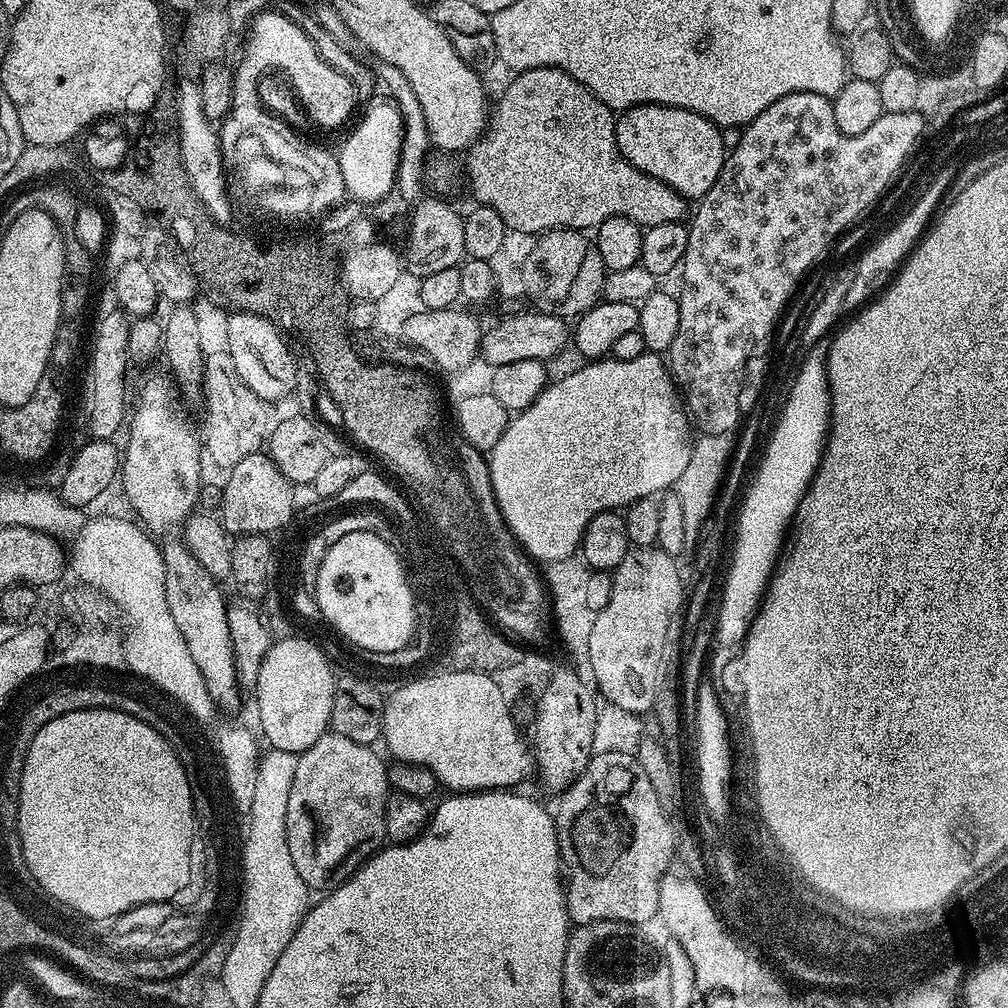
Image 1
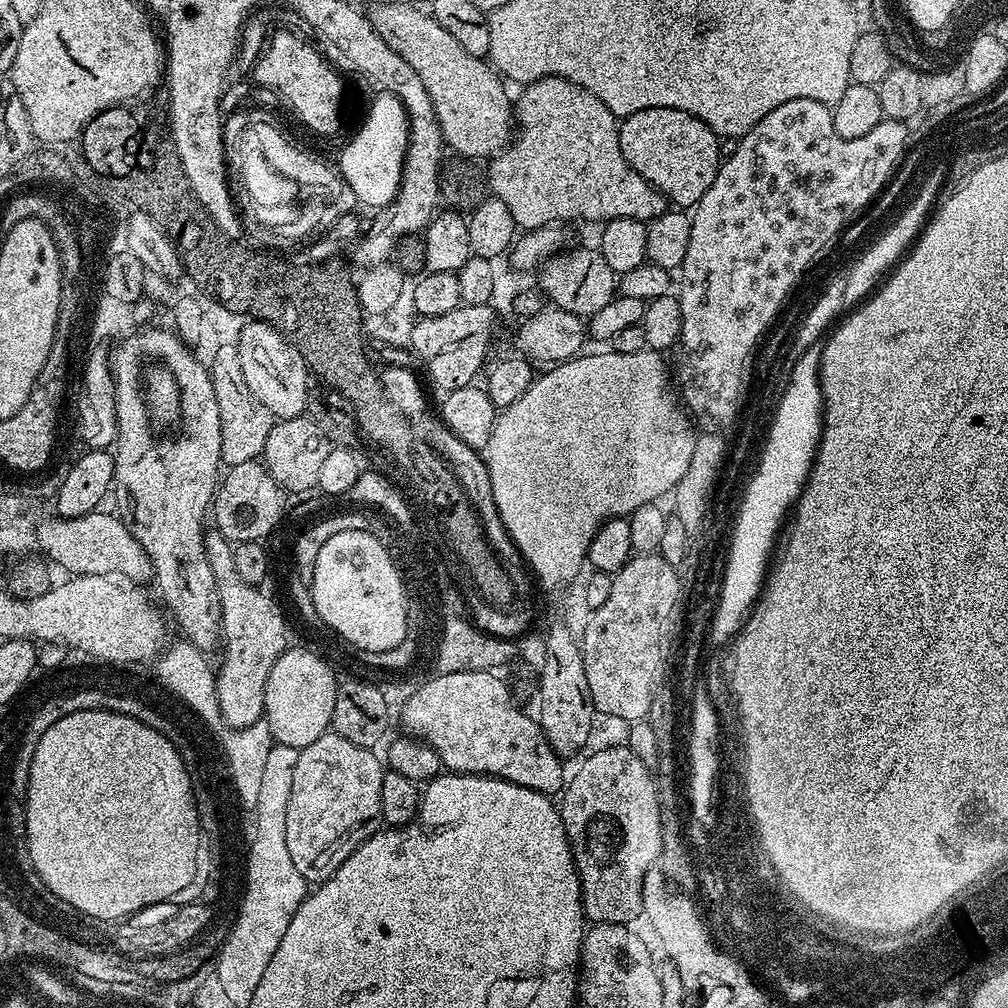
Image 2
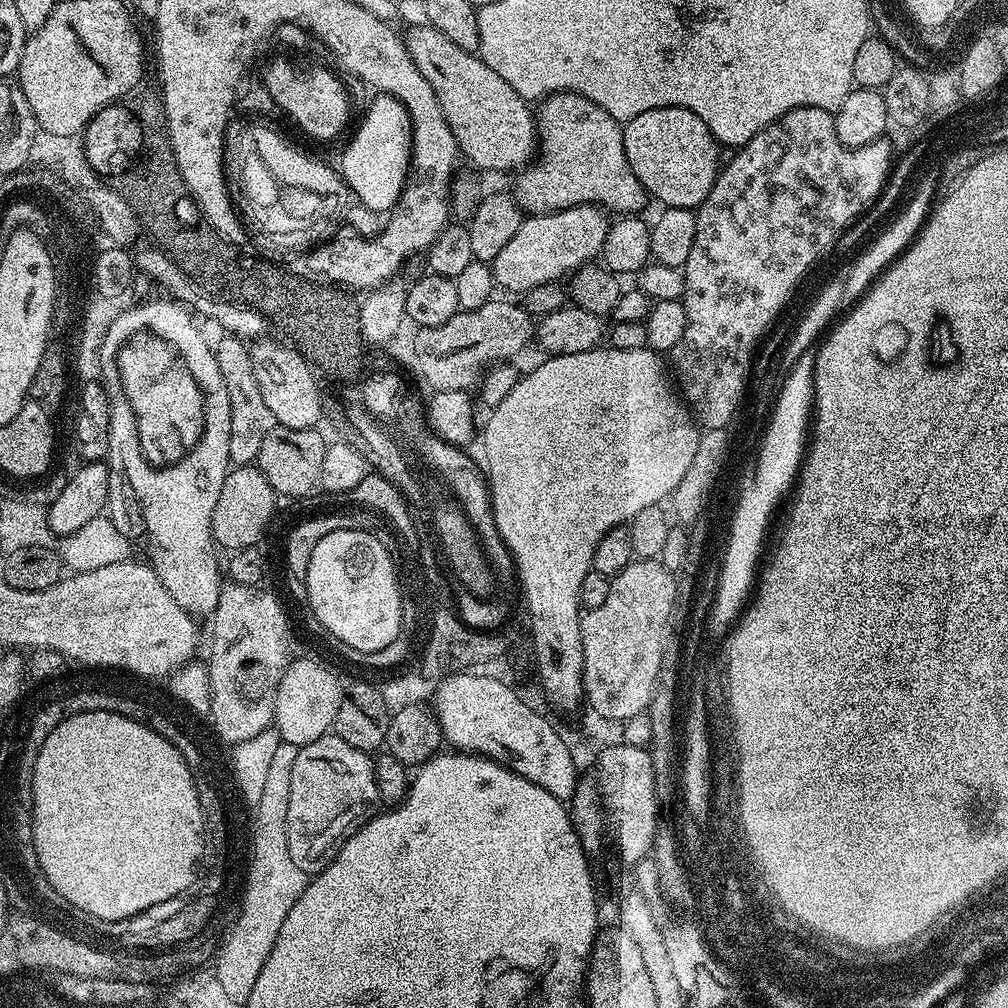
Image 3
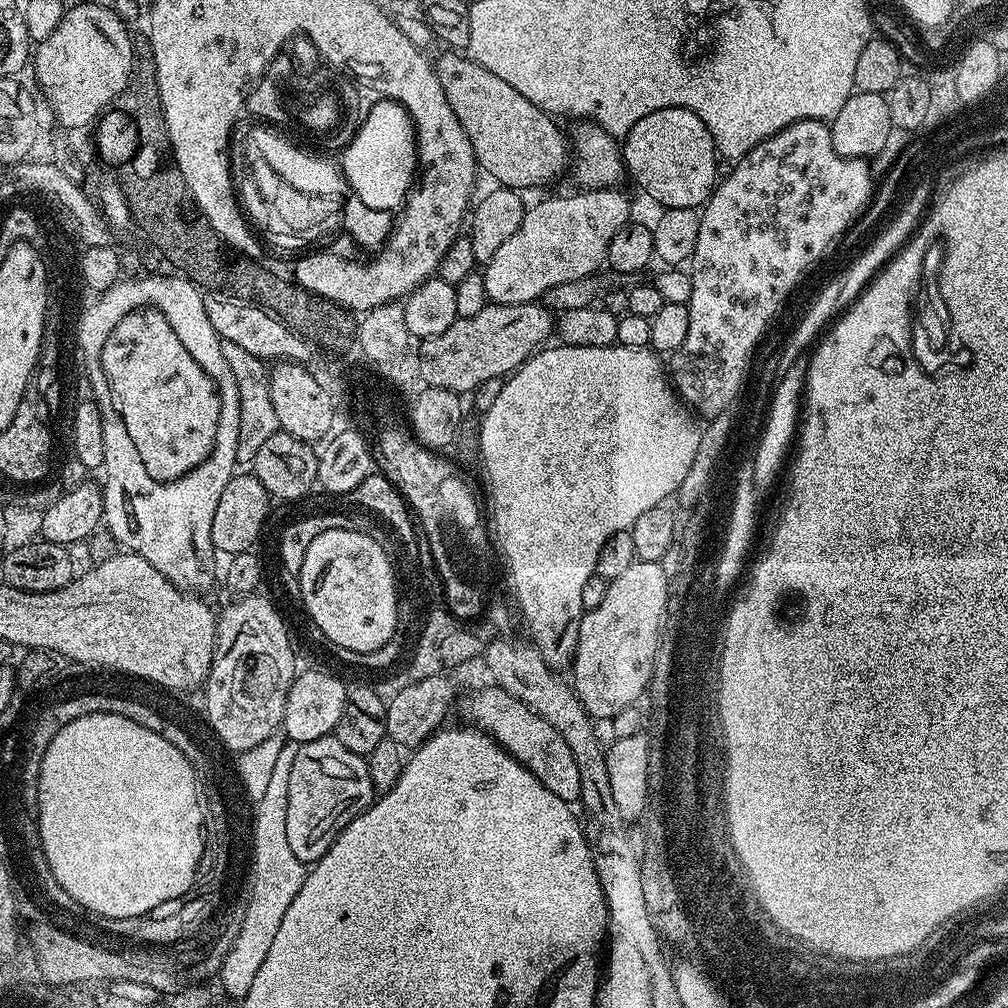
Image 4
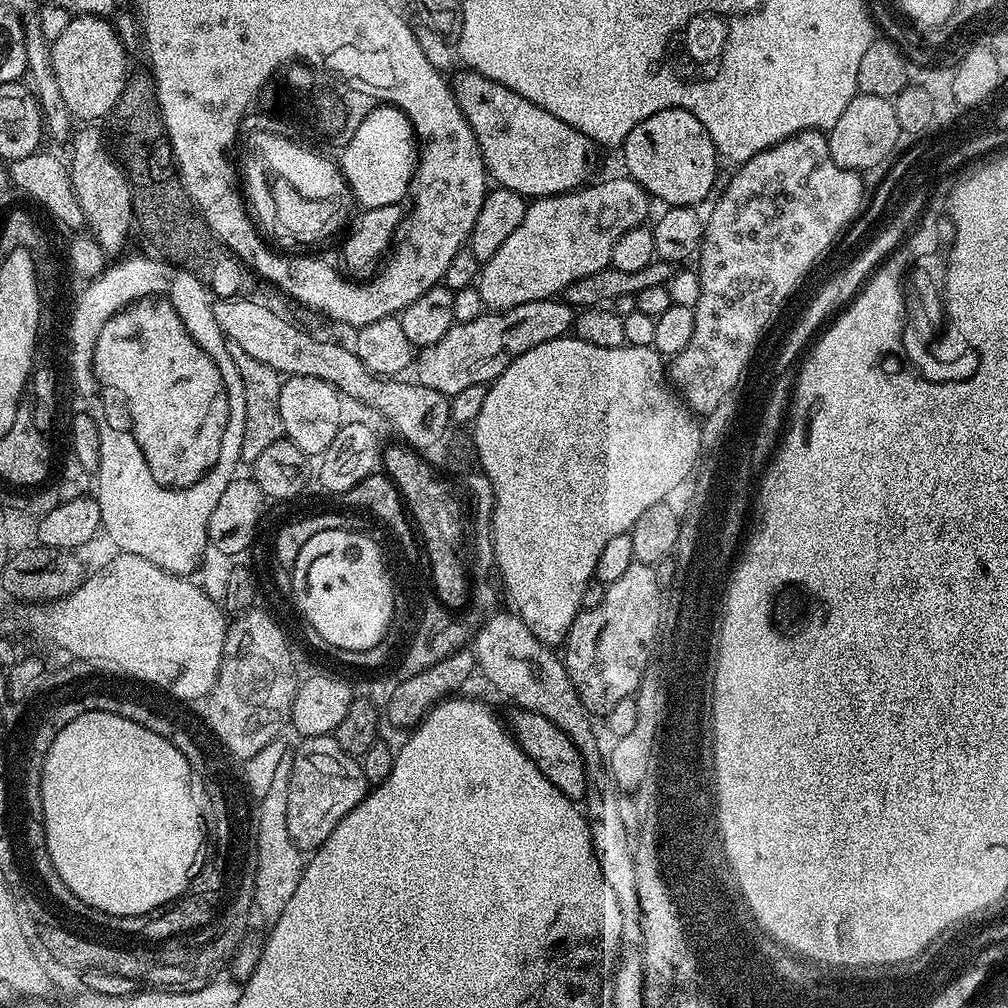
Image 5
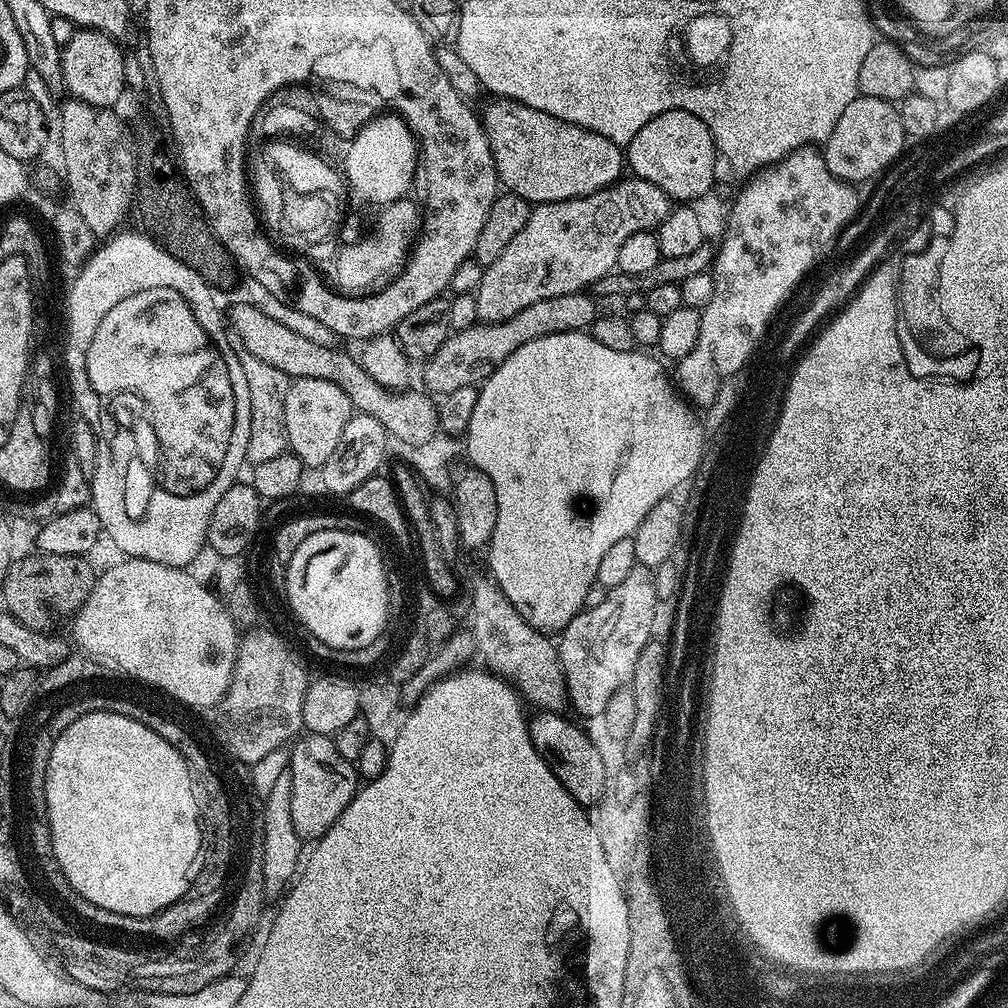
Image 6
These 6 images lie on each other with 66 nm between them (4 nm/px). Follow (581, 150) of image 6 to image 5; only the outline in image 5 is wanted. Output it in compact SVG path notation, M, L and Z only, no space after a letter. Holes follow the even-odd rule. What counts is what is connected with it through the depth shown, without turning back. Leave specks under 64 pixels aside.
M464 70L461 73L456 84L454 80L456 101L466 122L470 122L470 130L474 130L478 138L484 168L499 187L514 190L525 198L539 198L560 196L563 192L575 192L589 179L587 176L592 168L594 145L588 137L574 130L574 126L562 122L562 118L554 118L554 114L542 110L542 106L534 106L534 102L522 98L522 94L514 94L514 90L477 72Z

